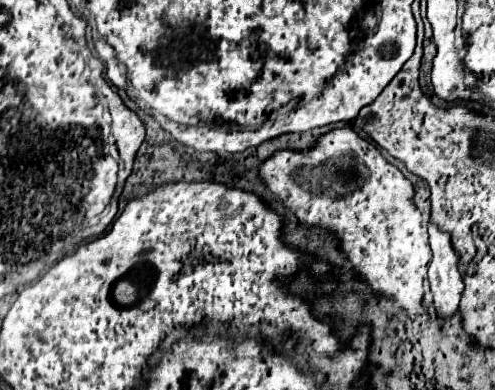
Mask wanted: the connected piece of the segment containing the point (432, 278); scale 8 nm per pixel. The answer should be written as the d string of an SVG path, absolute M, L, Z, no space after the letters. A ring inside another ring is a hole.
M429 223L429 245L433 259L429 263L429 283L433 303L443 321L449 321L457 313L457 305L463 291L463 281L457 271L457 253L451 247L449 233L439 231Z

